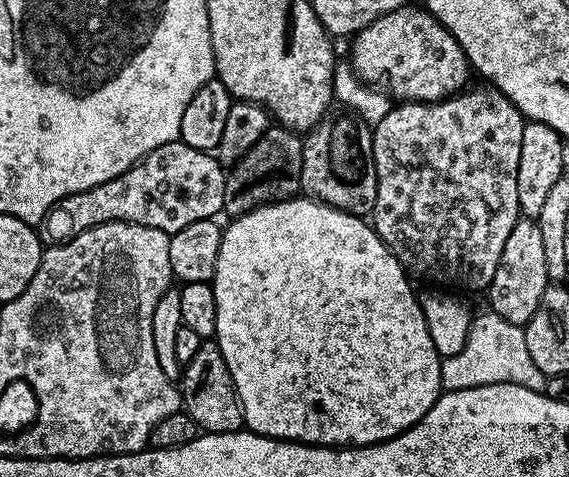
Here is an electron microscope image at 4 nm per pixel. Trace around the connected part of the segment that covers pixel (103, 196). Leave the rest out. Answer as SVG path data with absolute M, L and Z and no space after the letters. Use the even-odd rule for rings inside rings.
M181 139L173 140L152 150L124 174L92 190L65 196L43 216L40 232L47 241L65 242L84 230L119 220L173 234L192 222L213 220L223 211L226 174L217 155L196 150Z

